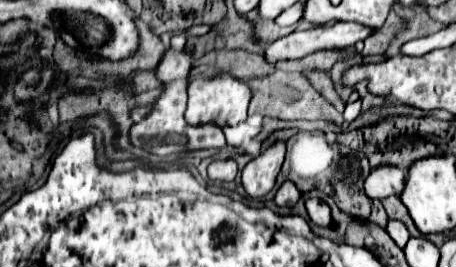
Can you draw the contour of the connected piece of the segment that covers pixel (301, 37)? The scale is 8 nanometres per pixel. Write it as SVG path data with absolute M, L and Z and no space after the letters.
M334 23L326 27L314 27L310 31L296 31L288 37L276 39L268 45L264 57L270 65L278 61L302 59L308 53L332 47L352 47L358 41L368 37L368 27L360 27L360 23Z

